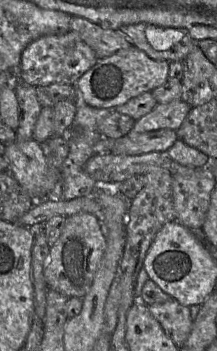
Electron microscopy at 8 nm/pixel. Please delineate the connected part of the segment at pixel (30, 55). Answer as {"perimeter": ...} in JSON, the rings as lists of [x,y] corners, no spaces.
{"perimeter":[[[77,32],[45,35],[31,42],[25,48],[21,55],[17,76],[21,81],[36,87],[54,83],[75,86],[80,77],[98,60],[94,50],[82,40]]]}

